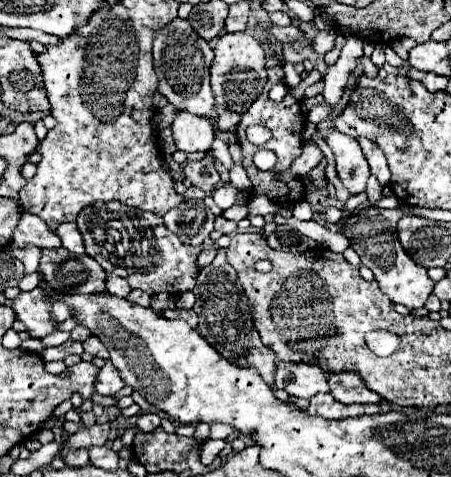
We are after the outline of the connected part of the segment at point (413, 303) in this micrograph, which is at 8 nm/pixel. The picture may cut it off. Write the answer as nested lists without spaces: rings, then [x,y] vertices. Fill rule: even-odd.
[[[367,207],[367,209],[361,209],[357,215],[345,217],[341,233],[351,241],[351,247],[357,251],[363,265],[367,265],[375,273],[375,281],[379,283],[379,289],[393,303],[401,303],[409,309],[417,309],[417,307],[423,307],[425,299],[431,295],[433,281],[429,279],[427,269],[415,265],[399,243],[395,225],[401,219],[401,213],[403,213],[401,207],[397,209]]]

